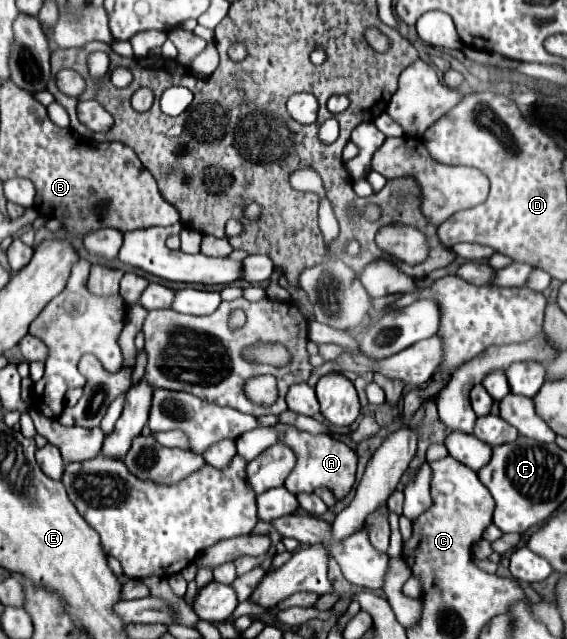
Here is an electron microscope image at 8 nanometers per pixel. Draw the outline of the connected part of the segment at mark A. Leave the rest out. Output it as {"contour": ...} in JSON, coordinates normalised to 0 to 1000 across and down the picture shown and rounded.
{"contour":[[[492,664],[489,670],[496,676],[492,689],[503,692],[506,698],[513,698],[524,710],[524,729],[503,751],[503,764],[510,764],[510,770],[517,770],[517,773],[527,773],[527,770],[552,770],[556,764],[573,761],[573,764],[587,767],[587,773],[594,773],[594,782],[605,782],[626,754],[626,732],[630,732],[626,707],[608,692],[591,689],[577,679],[552,682],[545,676],[527,676],[524,670],[499,667],[499,664]]]}

